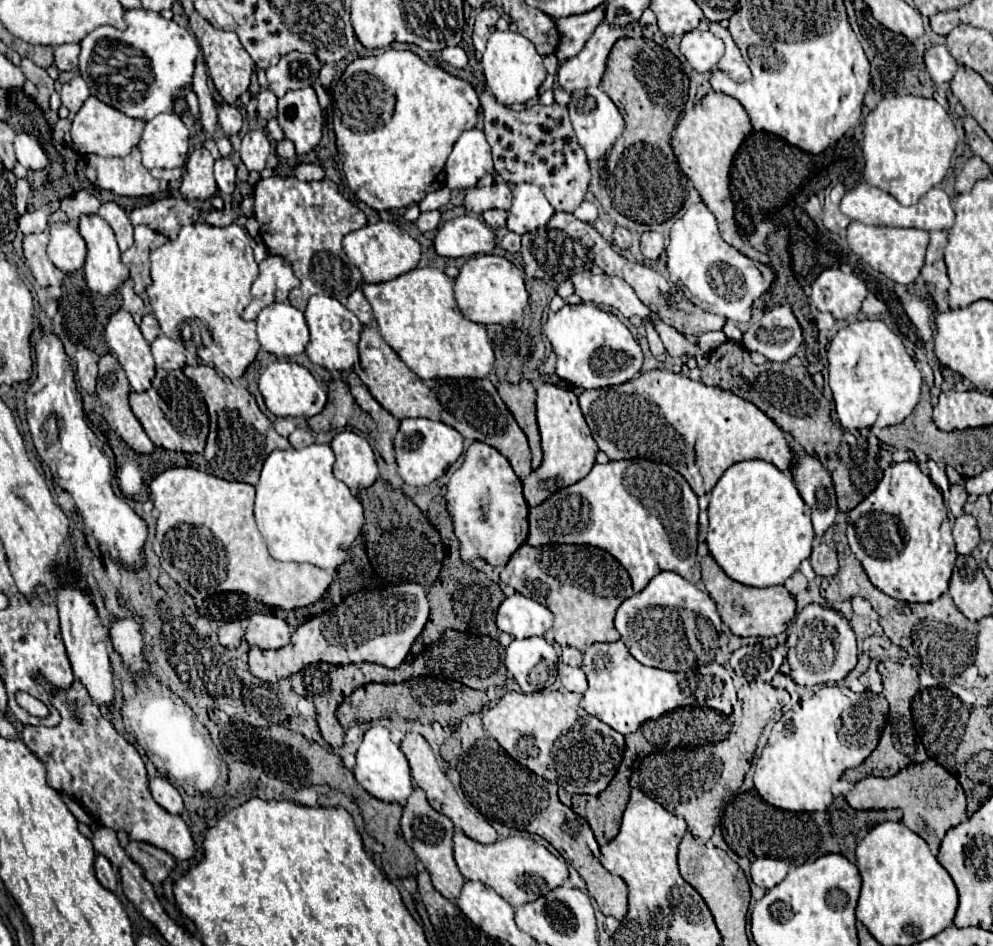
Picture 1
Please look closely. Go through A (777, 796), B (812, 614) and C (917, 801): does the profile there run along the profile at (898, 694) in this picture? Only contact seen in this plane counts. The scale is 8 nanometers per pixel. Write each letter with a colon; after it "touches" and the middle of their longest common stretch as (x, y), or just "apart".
A: touches (879, 737)
B: apart
C: touches (884, 776)

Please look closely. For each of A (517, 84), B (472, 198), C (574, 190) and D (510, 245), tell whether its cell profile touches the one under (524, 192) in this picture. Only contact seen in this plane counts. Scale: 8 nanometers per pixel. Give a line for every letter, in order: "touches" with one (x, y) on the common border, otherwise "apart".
A: apart
B: touches (511, 198)
C: touches (540, 189)
D: touches (514, 232)

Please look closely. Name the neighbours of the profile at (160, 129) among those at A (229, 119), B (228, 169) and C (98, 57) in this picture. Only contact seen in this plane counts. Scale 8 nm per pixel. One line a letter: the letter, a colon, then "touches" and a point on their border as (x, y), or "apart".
A: apart
B: apart
C: touches (159, 113)

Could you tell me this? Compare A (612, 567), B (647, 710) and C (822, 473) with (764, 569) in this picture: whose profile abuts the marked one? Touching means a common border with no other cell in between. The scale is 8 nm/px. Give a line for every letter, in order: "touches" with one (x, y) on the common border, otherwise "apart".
A: apart
B: apart
C: touches (804, 503)

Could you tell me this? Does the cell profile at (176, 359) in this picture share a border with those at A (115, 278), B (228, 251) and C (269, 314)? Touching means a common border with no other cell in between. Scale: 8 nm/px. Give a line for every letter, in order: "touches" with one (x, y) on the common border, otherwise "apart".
A: apart
B: touches (176, 341)
C: apart

